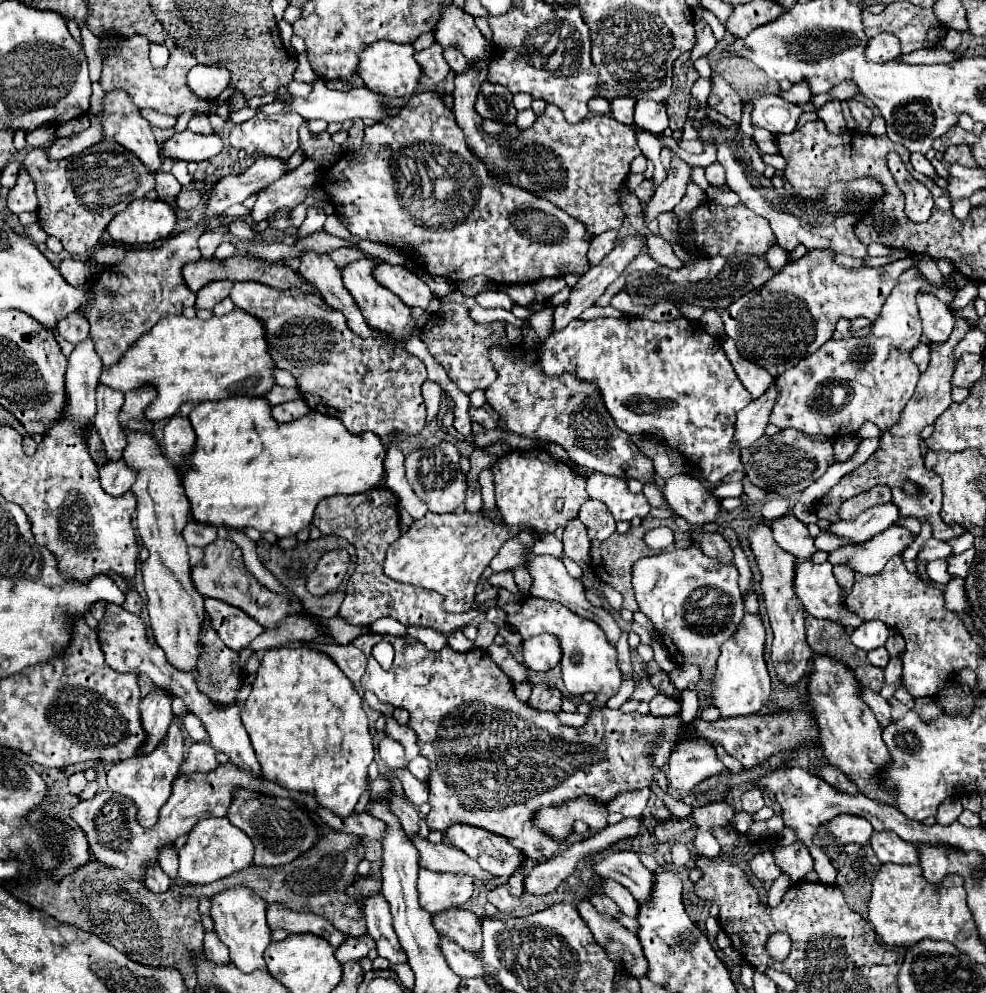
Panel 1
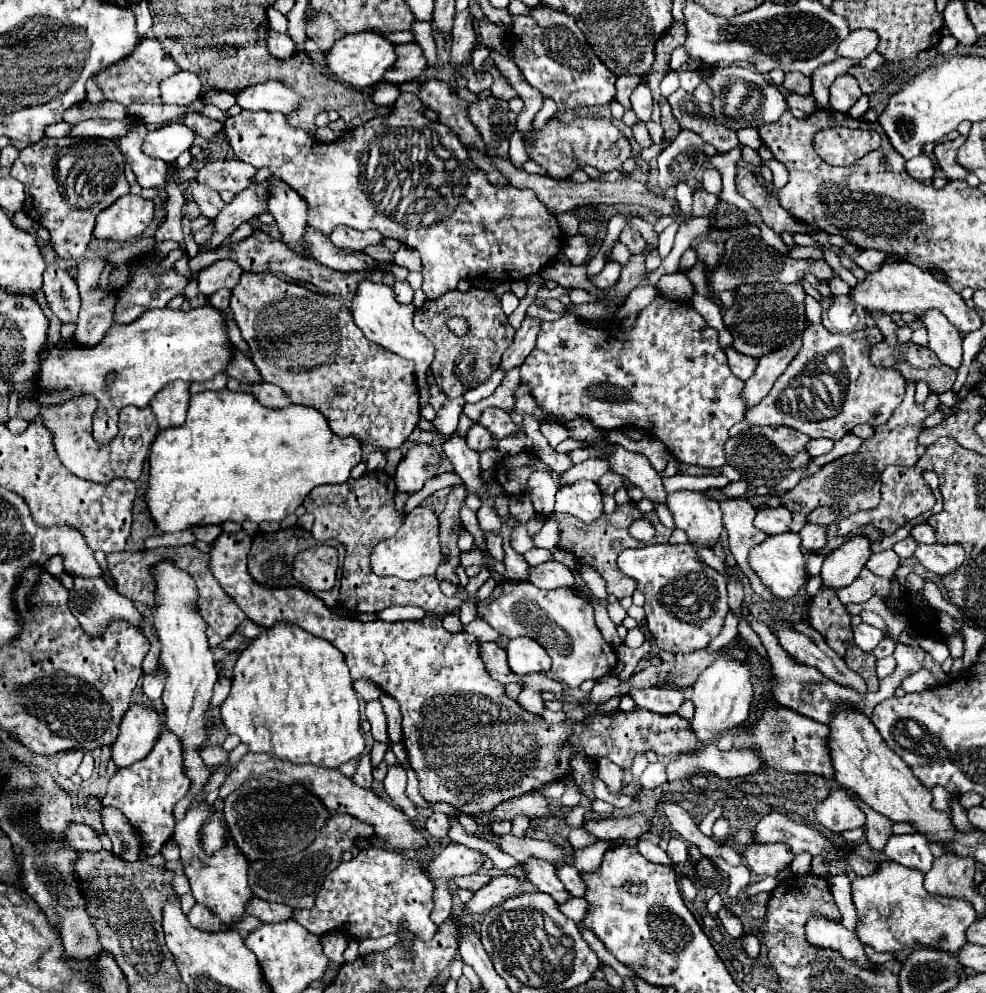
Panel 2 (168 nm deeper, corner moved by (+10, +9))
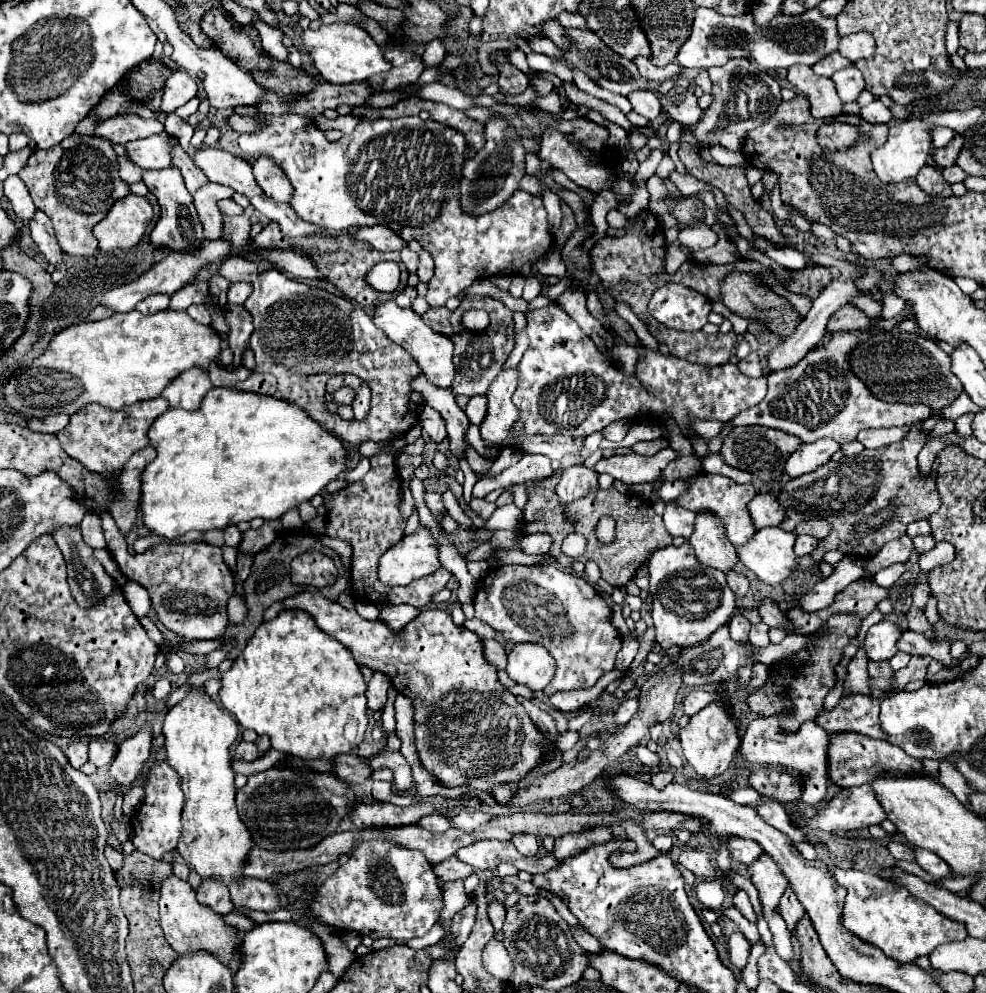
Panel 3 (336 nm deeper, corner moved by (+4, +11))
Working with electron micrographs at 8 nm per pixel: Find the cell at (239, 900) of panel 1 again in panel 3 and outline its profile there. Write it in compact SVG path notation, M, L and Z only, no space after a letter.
M188 686L188 694L182 702L178 702L164 718L164 748L168 754L168 764L182 776L182 792L186 796L184 810L182 810L182 836L178 840L178 852L188 866L202 878L202 880L222 880L224 886L232 882L242 882L242 870L248 866L248 854L254 848L250 840L248 828L242 824L234 804L234 770L232 770L232 756L230 746L238 738L238 724L234 718L222 710L208 694L204 686Z

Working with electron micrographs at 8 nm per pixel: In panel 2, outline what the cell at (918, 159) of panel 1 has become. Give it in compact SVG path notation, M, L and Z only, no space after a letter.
M920 154L920 156L912 158L912 160L908 160L906 162L906 170L918 182L932 180L932 176L934 176L934 164L926 154Z

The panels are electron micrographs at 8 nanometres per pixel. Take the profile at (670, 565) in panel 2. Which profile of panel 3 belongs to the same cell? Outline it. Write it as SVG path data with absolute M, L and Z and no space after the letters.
M690 544L658 548L648 562L650 592L654 598L652 620L656 628L656 642L668 650L670 646L696 646L704 642L714 630L728 624L734 612L734 594L726 584L722 570L702 564Z

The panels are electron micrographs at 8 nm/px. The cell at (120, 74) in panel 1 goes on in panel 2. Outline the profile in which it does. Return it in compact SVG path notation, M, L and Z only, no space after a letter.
M142 40L138 48L124 60L120 60L116 66L110 66L102 70L100 74L94 76L94 82L98 88L104 92L104 96L112 102L130 106L134 102L152 102L152 104L162 104L160 100L160 82L172 74L176 74L180 68L172 60L172 56L162 48L160 42L156 40Z

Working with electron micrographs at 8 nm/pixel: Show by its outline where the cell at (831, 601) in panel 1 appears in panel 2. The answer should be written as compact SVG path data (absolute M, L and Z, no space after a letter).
M784 532L778 534L774 540L766 536L764 542L754 546L748 554L750 568L756 572L756 576L764 582L764 586L776 596L776 598L792 598L804 584L806 584L806 568L804 568L804 558L802 558L801 539L798 534Z

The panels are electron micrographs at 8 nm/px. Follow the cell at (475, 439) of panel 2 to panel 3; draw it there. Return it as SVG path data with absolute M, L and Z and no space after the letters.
M474 396L466 406L466 416L474 426L480 426L486 416L486 396Z

